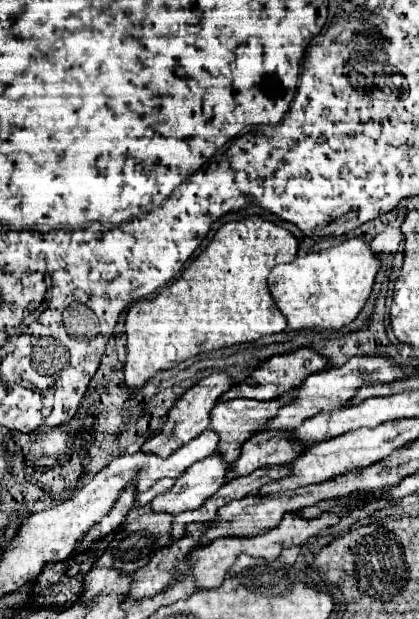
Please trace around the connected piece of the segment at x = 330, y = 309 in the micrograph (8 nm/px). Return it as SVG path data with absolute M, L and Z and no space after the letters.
M350 237L344 243L296 257L292 263L276 265L268 275L268 287L276 307L286 315L288 329L340 329L354 321L372 293L374 277L380 269L380 255L370 249L362 237Z

